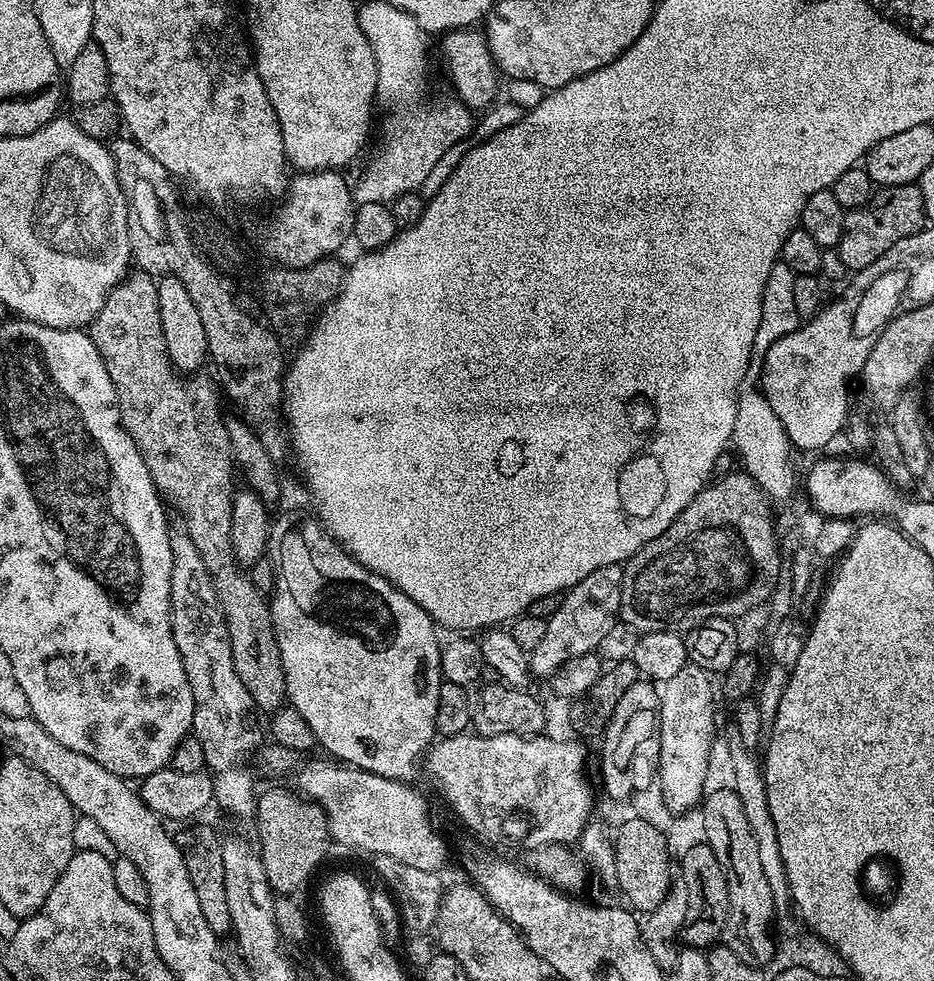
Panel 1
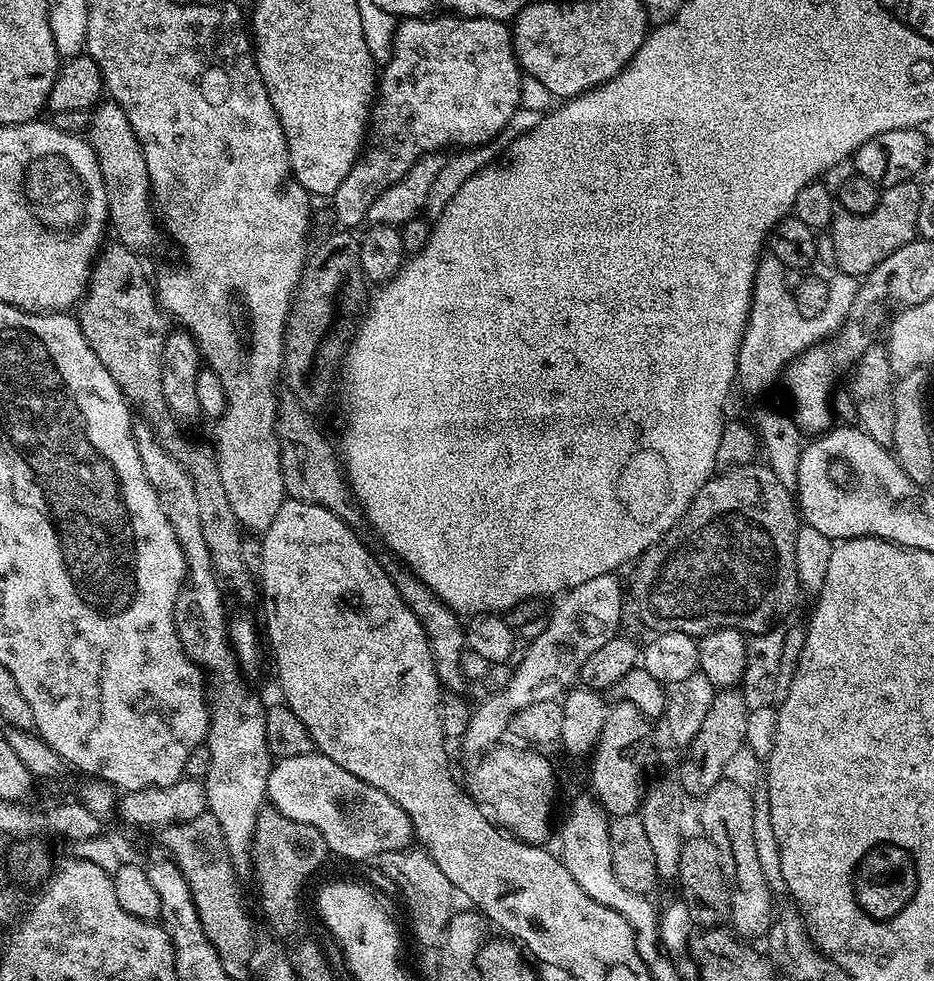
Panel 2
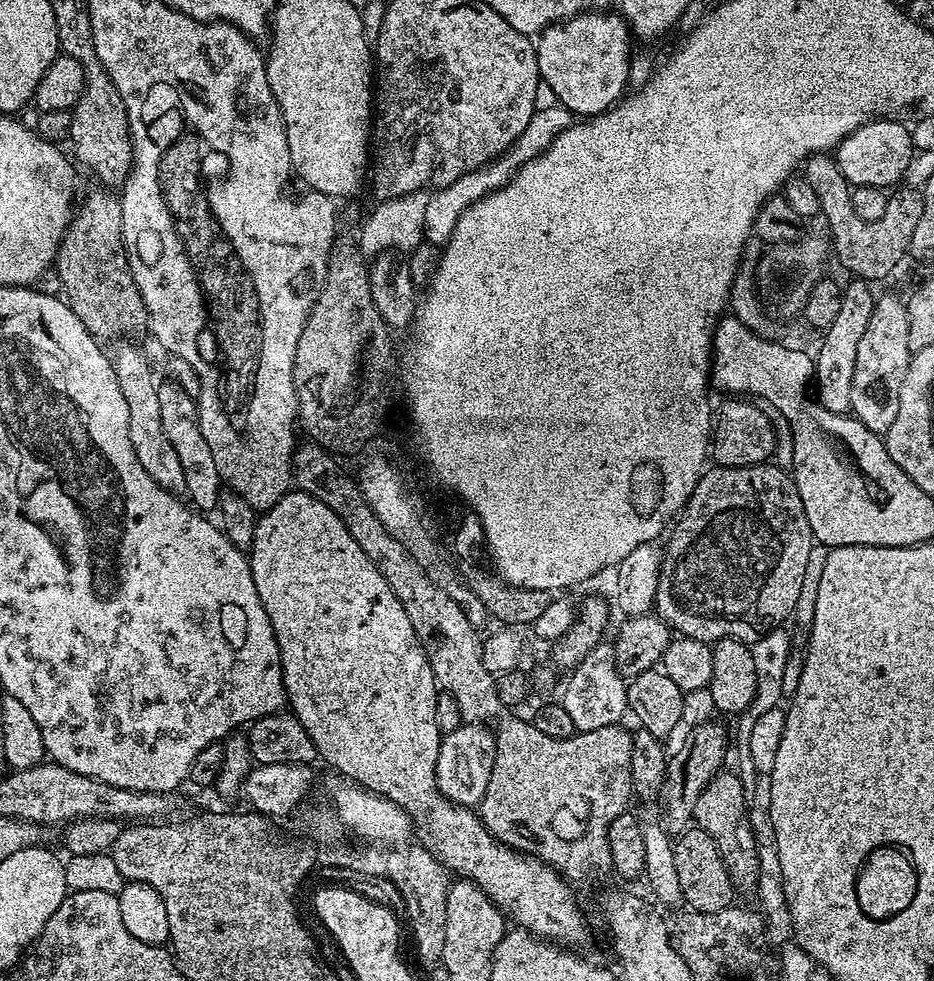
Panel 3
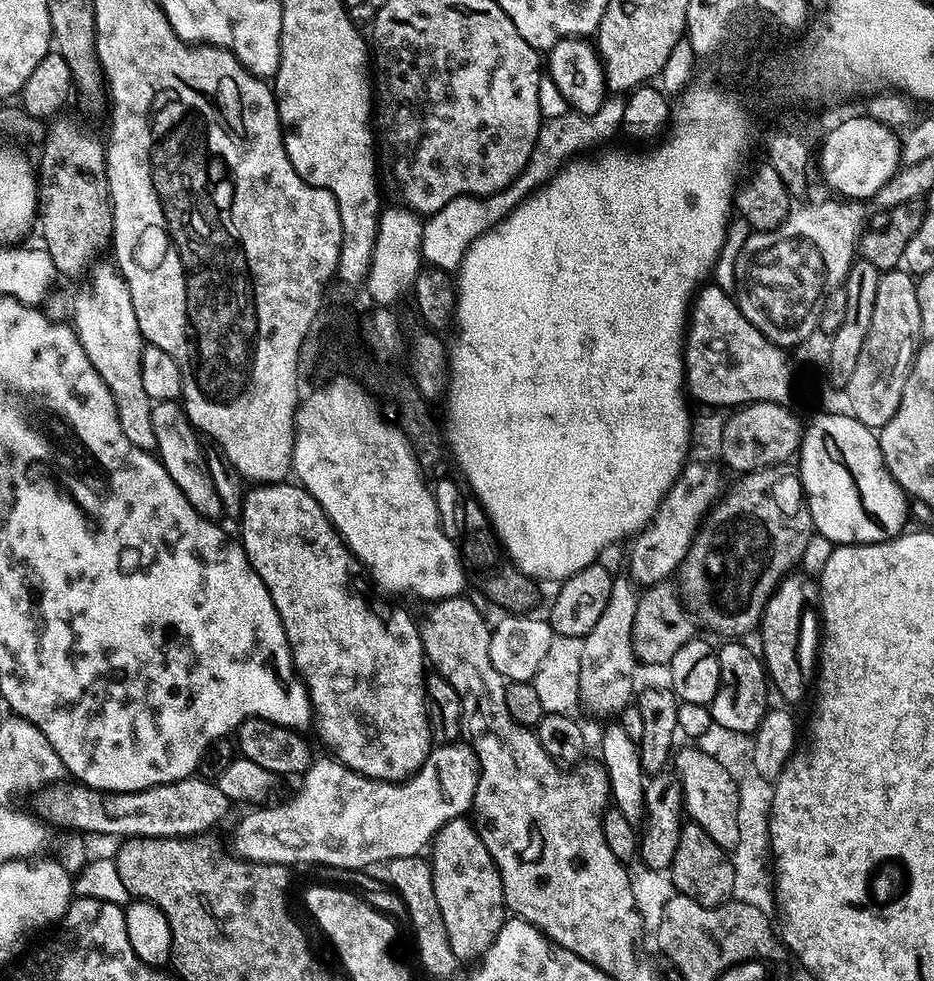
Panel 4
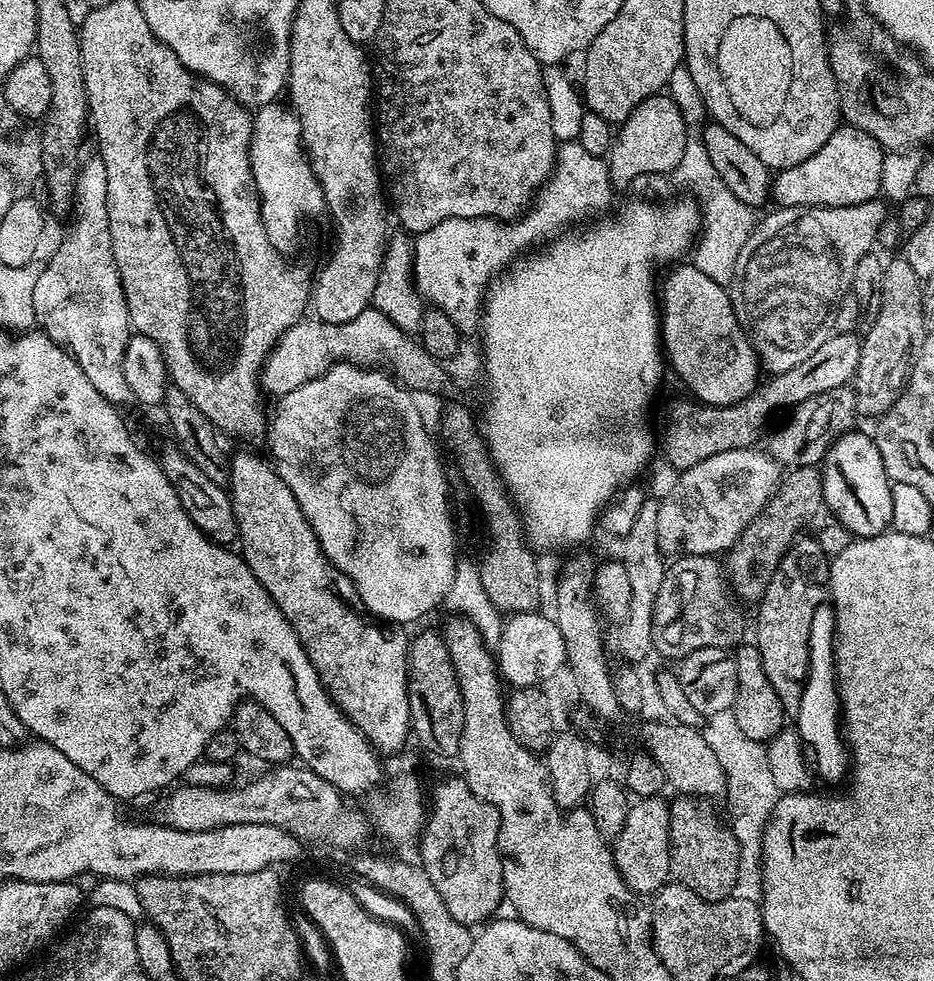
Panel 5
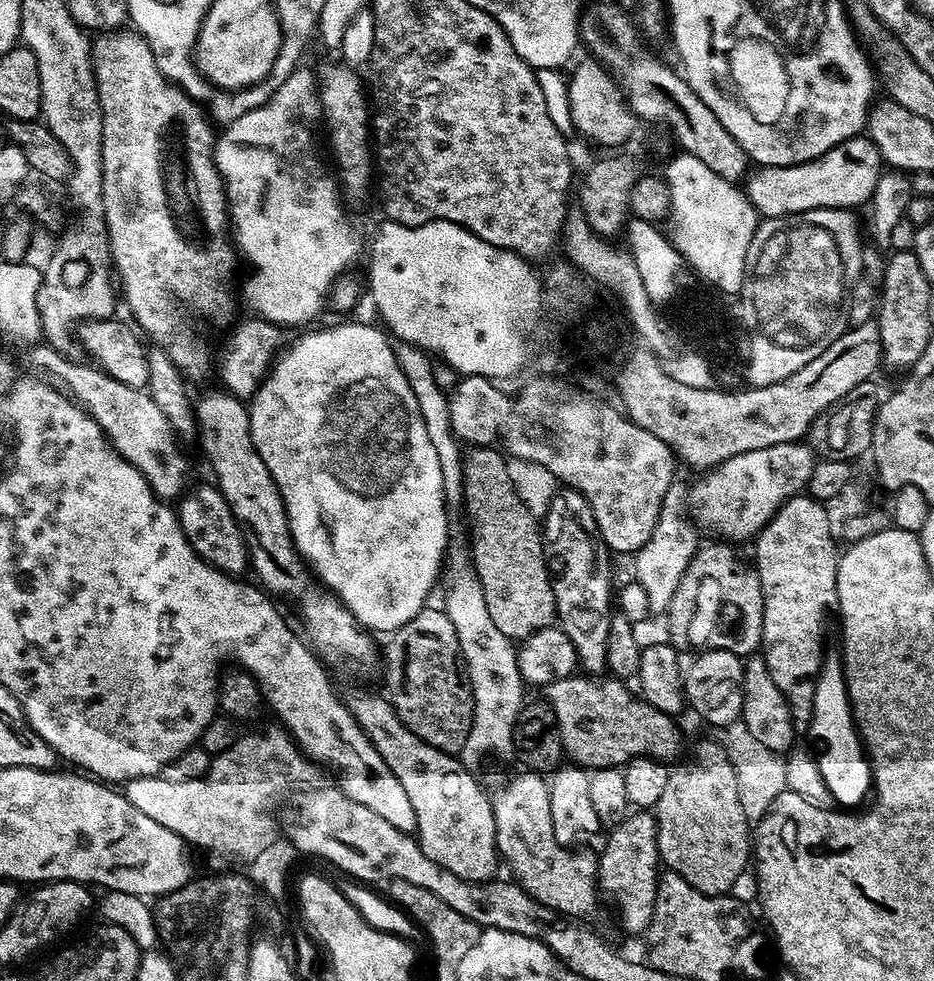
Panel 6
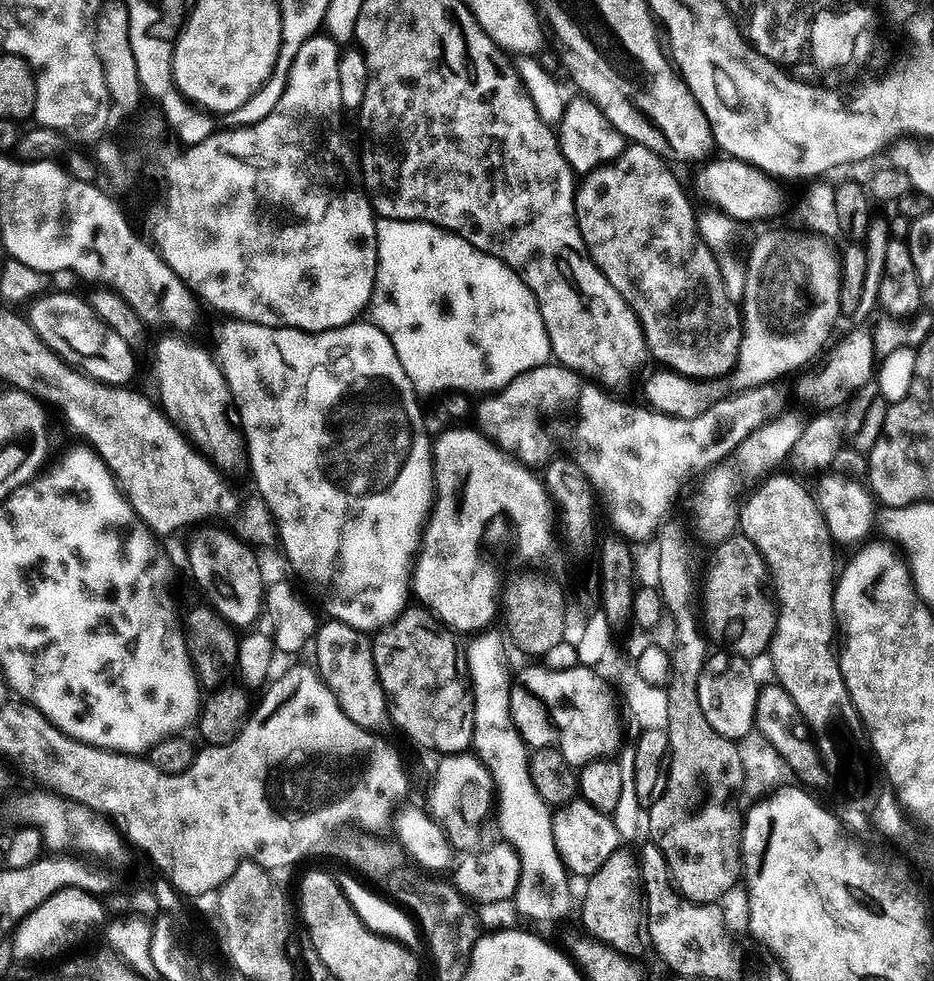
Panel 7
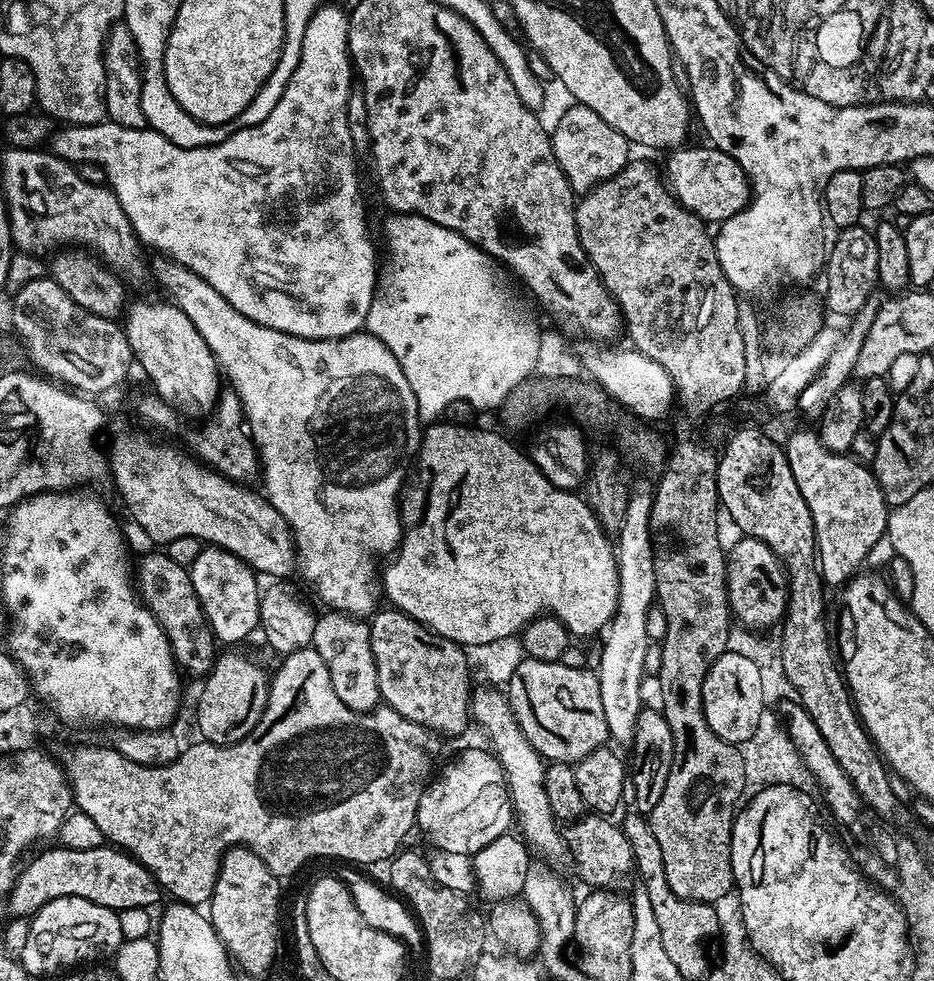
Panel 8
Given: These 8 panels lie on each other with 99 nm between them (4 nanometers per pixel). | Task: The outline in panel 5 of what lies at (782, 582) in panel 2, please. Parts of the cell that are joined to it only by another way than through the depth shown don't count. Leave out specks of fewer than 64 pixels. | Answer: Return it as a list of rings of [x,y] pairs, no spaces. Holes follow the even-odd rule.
[[[816,466],[793,467],[783,477],[780,487],[769,499],[768,504],[750,521],[736,540],[736,544],[726,552],[726,558],[728,558],[726,559],[726,576],[735,595],[741,601],[759,601],[764,595],[770,578],[774,578],[774,570],[778,570],[782,558],[801,535],[800,527],[807,522],[808,515],[822,508],[824,491],[820,473],[821,469]]]

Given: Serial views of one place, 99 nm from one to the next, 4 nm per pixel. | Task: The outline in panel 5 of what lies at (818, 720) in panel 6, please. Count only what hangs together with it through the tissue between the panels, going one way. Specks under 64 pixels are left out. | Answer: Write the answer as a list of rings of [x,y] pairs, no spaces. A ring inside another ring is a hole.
[[[822,603],[814,610],[810,624],[807,678],[798,714],[794,717],[795,729],[804,744],[805,761],[812,765],[818,778],[820,776],[830,784],[838,783],[843,777],[845,779],[850,770],[850,750],[842,731],[840,694],[837,690],[835,635],[836,612],[831,603]]]

